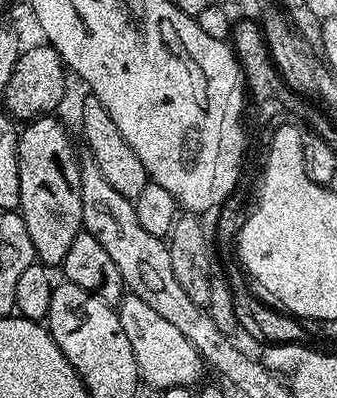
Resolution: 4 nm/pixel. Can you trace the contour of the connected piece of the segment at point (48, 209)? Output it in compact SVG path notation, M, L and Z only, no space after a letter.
M45 114L20 131L18 211L42 265L62 265L75 236L82 231L82 192L79 187L80 159L75 154L69 130L58 117Z

